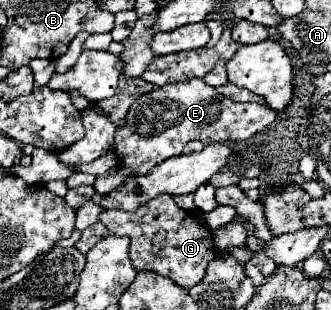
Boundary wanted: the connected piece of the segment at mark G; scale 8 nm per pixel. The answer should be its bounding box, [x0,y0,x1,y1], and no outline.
[100,193,218,289]

